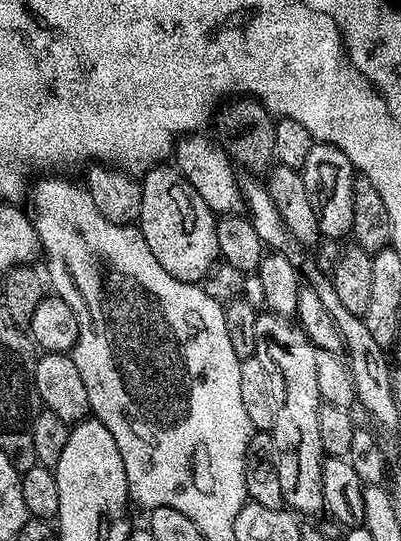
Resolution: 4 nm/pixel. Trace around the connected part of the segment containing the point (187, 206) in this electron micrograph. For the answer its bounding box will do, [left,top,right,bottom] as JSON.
[137,167,219,282]

